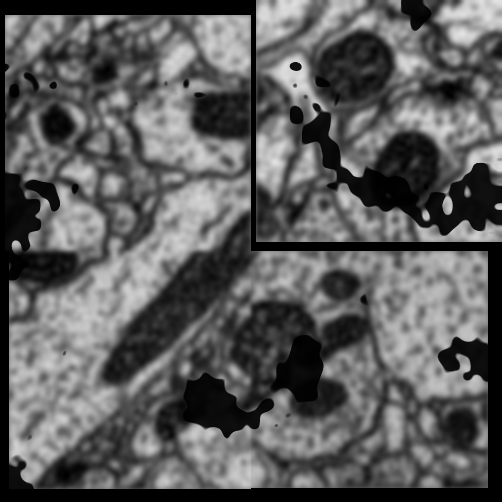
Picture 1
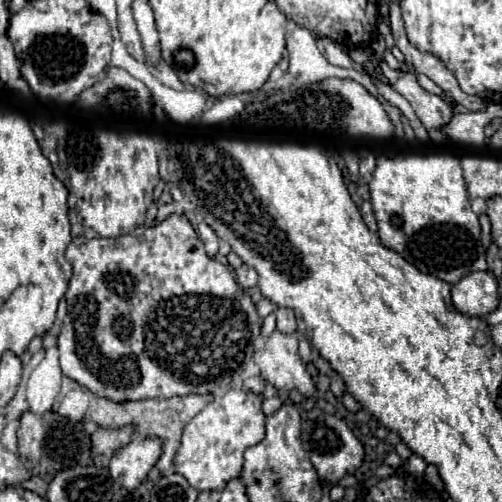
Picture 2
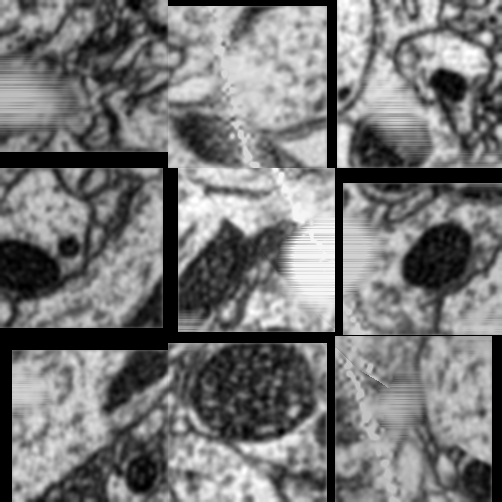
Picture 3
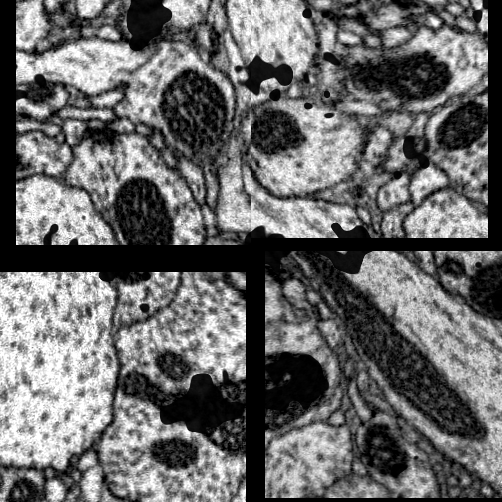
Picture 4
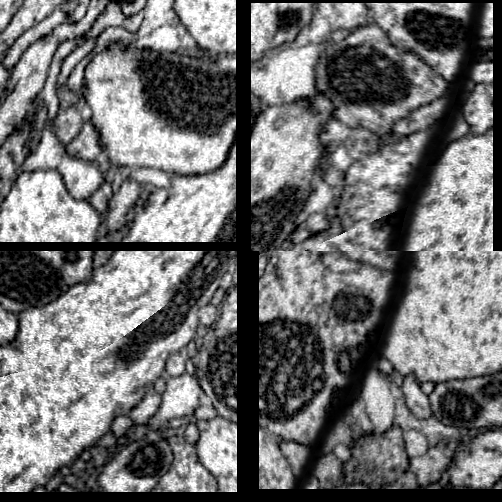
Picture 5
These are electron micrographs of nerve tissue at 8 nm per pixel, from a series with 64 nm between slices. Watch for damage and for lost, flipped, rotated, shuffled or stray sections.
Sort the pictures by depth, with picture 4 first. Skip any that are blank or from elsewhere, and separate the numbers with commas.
4, 1, 3, 5, 2

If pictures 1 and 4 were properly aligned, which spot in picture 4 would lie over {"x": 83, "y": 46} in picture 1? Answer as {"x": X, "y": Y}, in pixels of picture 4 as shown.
{"x": 453, "y": 52}

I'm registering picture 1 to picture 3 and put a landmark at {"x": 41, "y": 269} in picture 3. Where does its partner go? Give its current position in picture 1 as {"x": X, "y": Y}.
{"x": 62, "y": 255}

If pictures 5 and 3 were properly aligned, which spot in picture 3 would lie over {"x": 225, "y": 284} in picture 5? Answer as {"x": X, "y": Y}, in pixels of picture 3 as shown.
{"x": 250, "y": 280}

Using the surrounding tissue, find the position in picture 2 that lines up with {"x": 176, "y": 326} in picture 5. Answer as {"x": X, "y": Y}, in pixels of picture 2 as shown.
{"x": 281, "y": 280}

